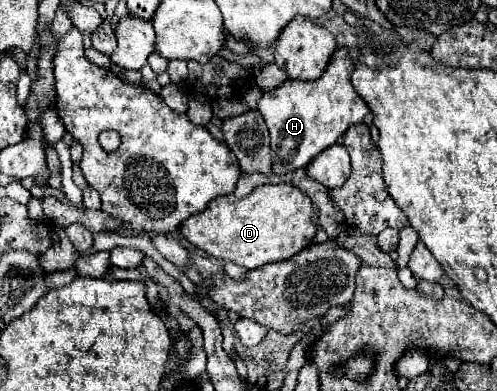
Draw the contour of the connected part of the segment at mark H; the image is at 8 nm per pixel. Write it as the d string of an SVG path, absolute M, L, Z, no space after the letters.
M338 49L320 79L286 79L280 87L262 95L258 101L258 111L262 113L270 131L272 173L286 175L296 169L304 169L326 147L334 145L338 137L348 131L348 127L362 123L362 119L368 115L368 107L362 103L360 95L350 83L352 71L354 63L348 57L348 51Z

